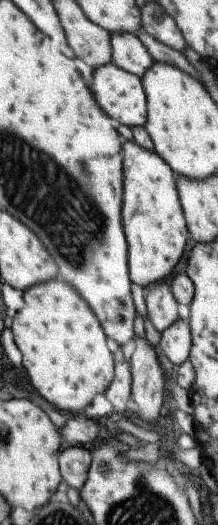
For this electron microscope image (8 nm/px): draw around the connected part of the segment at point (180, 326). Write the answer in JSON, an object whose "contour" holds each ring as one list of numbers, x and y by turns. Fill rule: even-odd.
{"contour":[[178,318,160,335,159,348,162,353,178,366,190,359,193,346,193,329,189,318]]}

